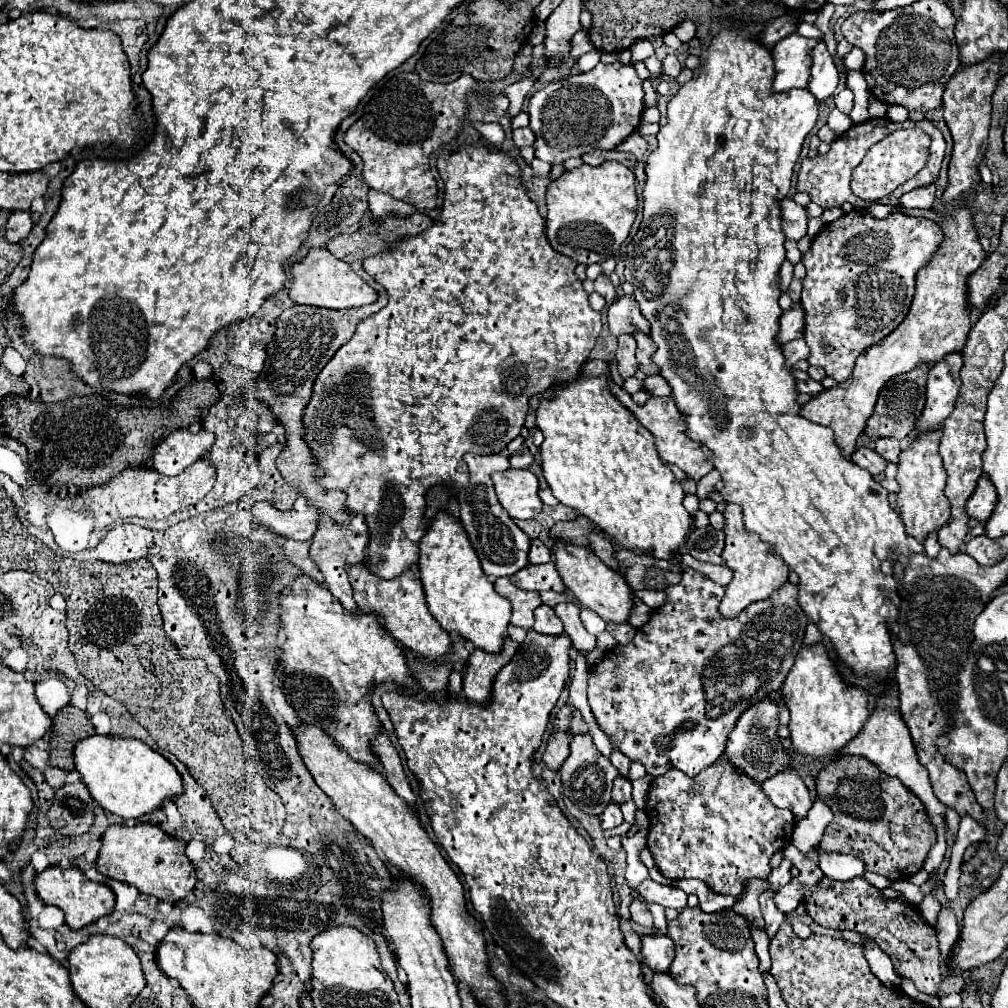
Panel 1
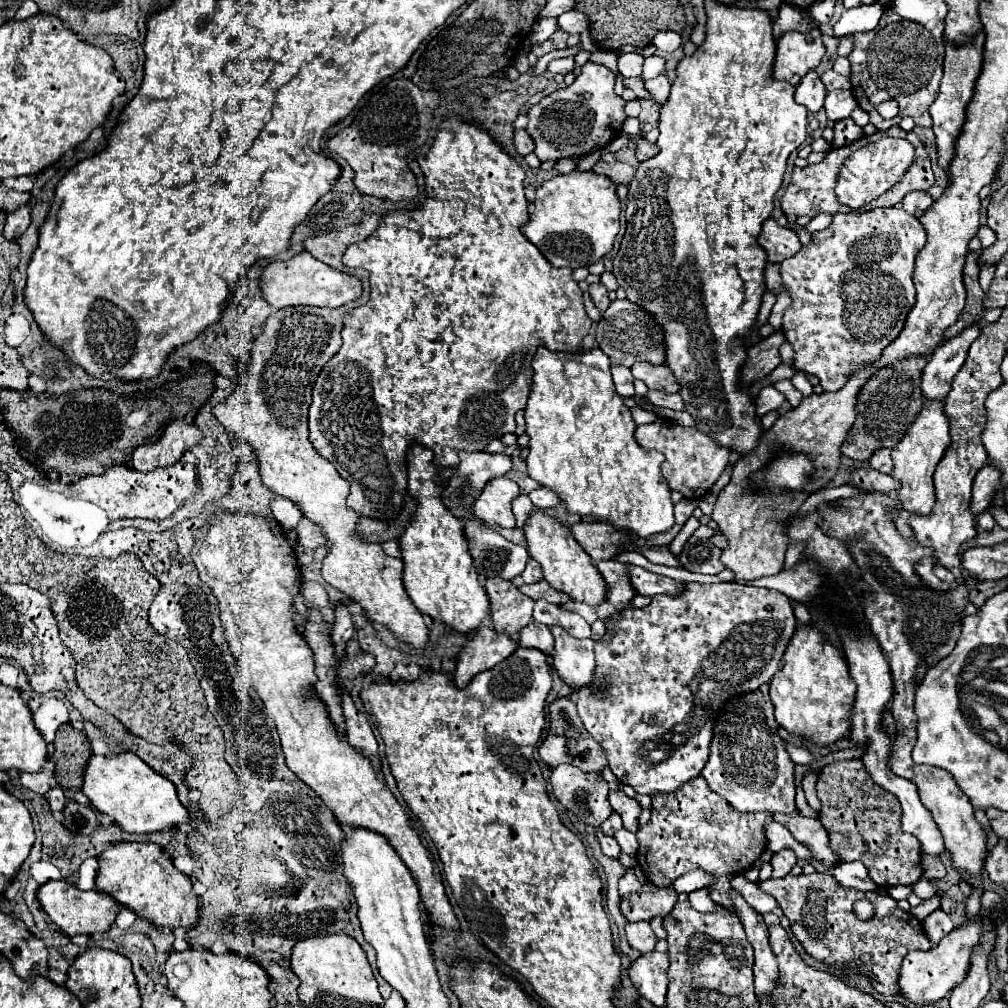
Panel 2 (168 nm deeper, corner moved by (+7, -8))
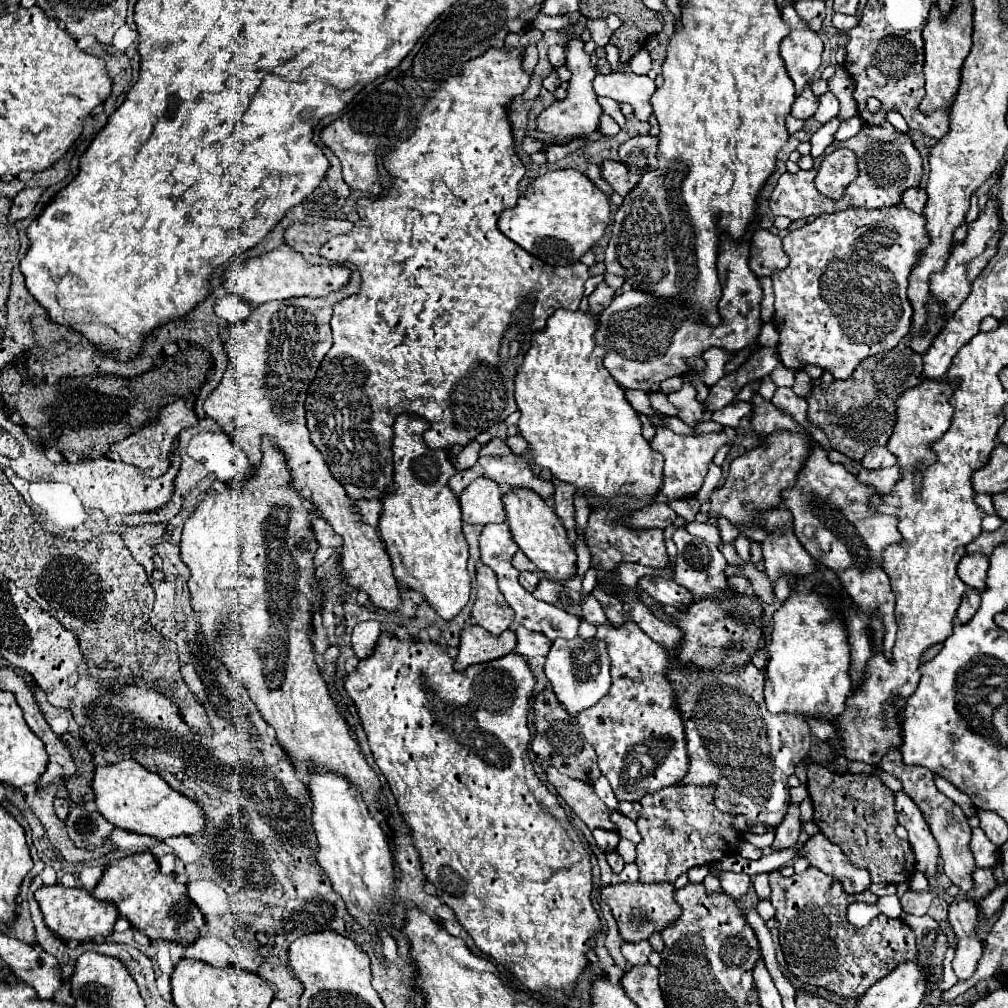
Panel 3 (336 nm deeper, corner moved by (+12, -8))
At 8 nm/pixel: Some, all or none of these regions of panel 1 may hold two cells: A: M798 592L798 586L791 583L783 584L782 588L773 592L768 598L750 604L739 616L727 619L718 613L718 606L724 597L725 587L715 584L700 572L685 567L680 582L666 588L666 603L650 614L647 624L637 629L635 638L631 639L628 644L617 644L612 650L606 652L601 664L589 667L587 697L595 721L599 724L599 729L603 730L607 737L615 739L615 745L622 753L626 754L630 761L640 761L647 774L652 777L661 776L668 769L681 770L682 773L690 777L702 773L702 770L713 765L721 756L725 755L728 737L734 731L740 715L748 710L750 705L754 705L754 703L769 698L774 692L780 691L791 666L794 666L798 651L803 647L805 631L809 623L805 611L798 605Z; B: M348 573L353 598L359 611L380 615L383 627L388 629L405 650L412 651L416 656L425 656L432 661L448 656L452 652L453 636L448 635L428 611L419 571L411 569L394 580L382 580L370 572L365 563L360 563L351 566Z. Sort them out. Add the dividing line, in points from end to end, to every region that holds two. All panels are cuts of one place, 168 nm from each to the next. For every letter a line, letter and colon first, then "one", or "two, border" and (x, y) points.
A: one
B: one

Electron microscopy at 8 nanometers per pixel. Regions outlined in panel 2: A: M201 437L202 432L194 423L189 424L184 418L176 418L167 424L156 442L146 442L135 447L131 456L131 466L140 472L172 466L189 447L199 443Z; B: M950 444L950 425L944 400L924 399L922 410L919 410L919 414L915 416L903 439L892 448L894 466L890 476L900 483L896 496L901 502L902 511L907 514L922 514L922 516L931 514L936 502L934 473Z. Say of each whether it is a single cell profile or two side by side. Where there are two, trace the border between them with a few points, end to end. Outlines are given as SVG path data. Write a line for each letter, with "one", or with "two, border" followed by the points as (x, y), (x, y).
A: one
B: one

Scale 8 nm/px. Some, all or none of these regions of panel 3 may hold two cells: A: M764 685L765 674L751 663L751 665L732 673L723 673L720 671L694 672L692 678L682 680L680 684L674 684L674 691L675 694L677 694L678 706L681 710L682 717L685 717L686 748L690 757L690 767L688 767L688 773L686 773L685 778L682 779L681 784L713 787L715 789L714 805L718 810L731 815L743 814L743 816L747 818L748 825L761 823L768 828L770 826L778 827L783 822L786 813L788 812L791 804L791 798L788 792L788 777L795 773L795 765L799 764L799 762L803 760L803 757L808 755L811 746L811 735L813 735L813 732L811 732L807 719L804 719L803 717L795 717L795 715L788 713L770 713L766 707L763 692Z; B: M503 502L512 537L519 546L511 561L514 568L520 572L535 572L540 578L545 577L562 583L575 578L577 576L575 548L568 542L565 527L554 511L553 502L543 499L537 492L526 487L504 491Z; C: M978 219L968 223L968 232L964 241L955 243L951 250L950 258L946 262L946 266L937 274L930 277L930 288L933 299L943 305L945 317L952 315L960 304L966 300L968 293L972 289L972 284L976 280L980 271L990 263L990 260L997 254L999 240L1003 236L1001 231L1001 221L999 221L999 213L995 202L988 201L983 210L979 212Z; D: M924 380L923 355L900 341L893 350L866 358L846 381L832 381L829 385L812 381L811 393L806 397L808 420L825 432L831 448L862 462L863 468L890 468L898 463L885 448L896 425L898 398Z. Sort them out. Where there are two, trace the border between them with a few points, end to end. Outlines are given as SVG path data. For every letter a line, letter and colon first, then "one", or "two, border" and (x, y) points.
A: one
B: two, border (519, 548), (532, 562), (545, 576)
C: one
D: two, border (884, 447), (874, 446), (861, 461)

